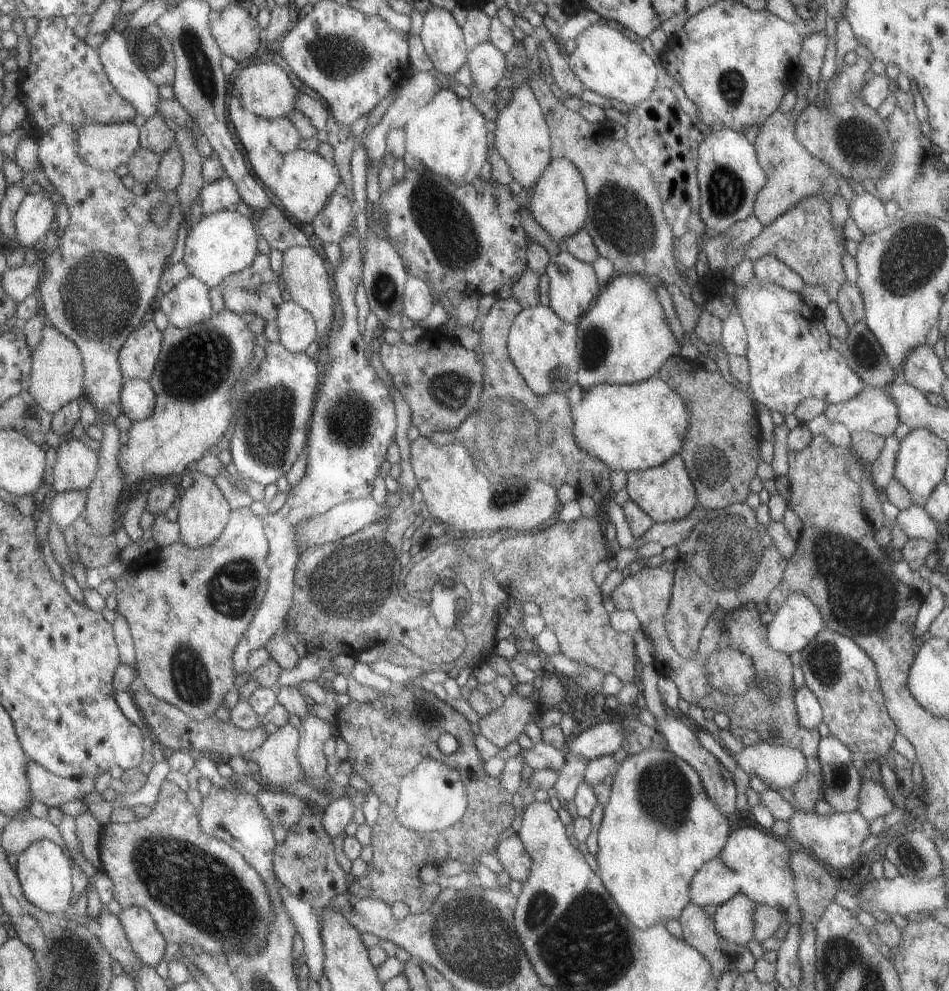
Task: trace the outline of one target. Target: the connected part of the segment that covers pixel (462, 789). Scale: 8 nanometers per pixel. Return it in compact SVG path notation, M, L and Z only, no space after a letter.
M425 758L400 784L396 806L398 827L411 831L441 831L459 822L467 812L467 791L461 772L435 758Z

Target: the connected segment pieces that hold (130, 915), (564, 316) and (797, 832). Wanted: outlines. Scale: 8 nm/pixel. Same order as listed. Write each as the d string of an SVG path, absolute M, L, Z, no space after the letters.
M129 907L122 909L118 915L139 962L145 966L159 966L159 962L165 958L168 939L157 928L156 919L149 910Z
M561 250L555 256L549 257L549 264L545 267L548 282L549 308L557 318L563 322L576 323L579 317L591 306L595 297L601 291L597 285L593 268L586 262L573 258L567 251Z
M795 810L791 818L787 818L787 836L797 842L797 846L809 850L819 862L846 870L853 866L860 852L862 842L865 842L869 834L869 822L857 812L833 813L819 815L815 811L801 812Z

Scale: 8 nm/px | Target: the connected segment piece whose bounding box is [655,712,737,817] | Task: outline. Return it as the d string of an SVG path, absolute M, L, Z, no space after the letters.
M668 712L668 714L660 720L655 719L655 730L663 736L663 740L667 744L669 752L672 752L677 758L687 762L699 776L703 790L709 798L709 802L723 814L728 817L734 811L735 784L731 778L732 772L729 772L713 754L710 754L697 740L696 729L693 728L685 719L680 718Z

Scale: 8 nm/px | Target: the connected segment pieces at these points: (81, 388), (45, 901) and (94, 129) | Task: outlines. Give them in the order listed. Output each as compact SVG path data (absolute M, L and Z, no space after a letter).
M51 324L45 326L41 342L33 353L33 366L28 391L39 406L53 415L59 413L69 402L85 396L84 356L80 347Z
M49 838L37 840L27 847L25 852L19 855L16 864L16 872L24 887L25 896L39 906L45 912L61 914L73 910L74 884L72 870L75 868L74 861L66 849Z
M89 122L76 131L83 162L101 172L126 165L142 147L141 130L133 122Z

